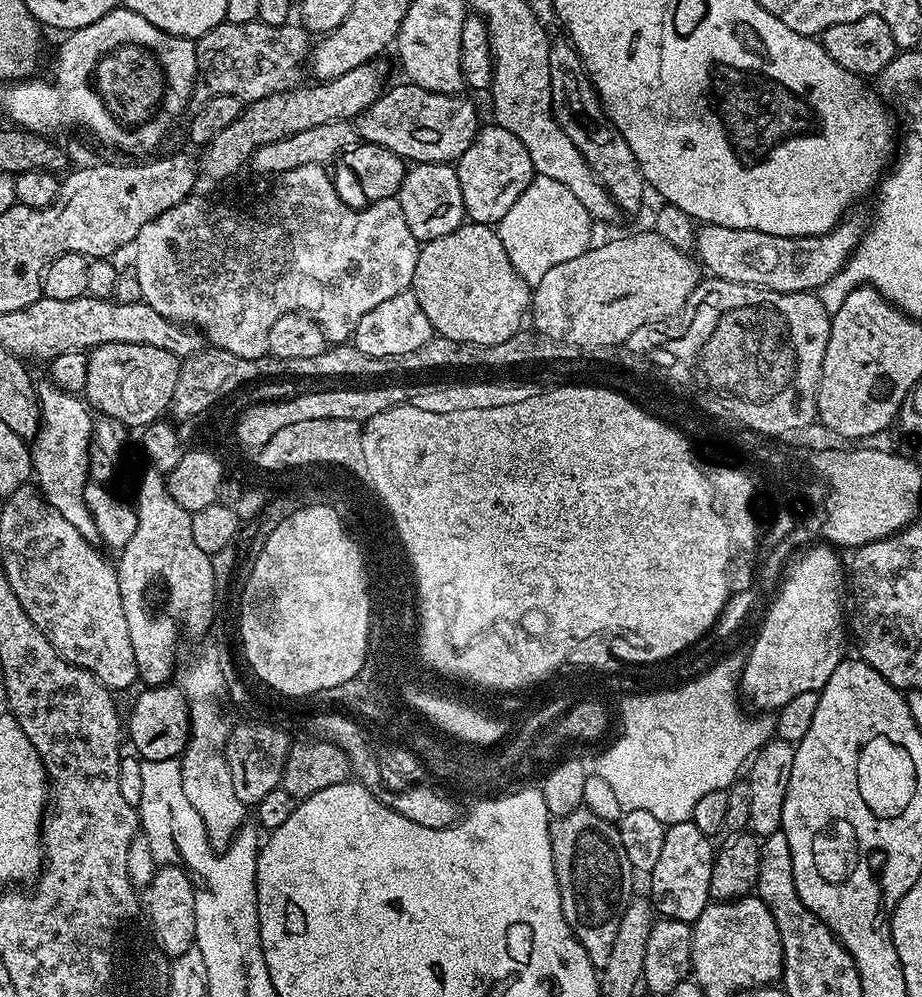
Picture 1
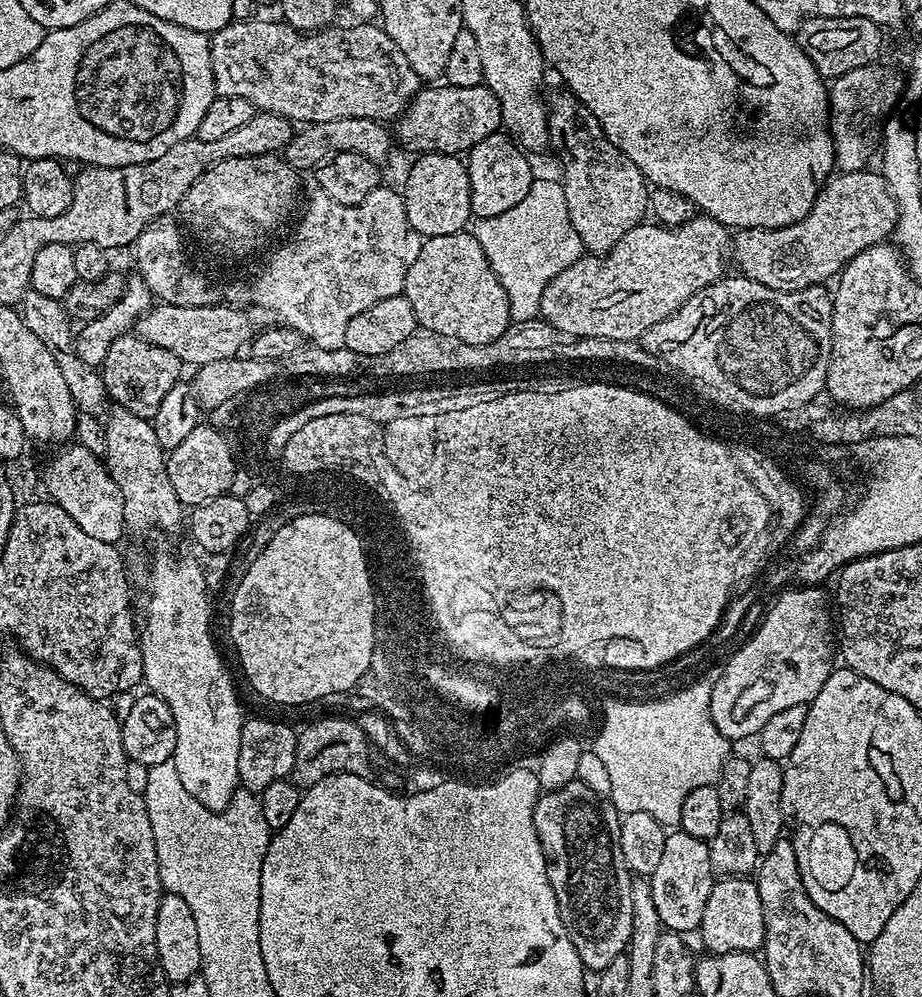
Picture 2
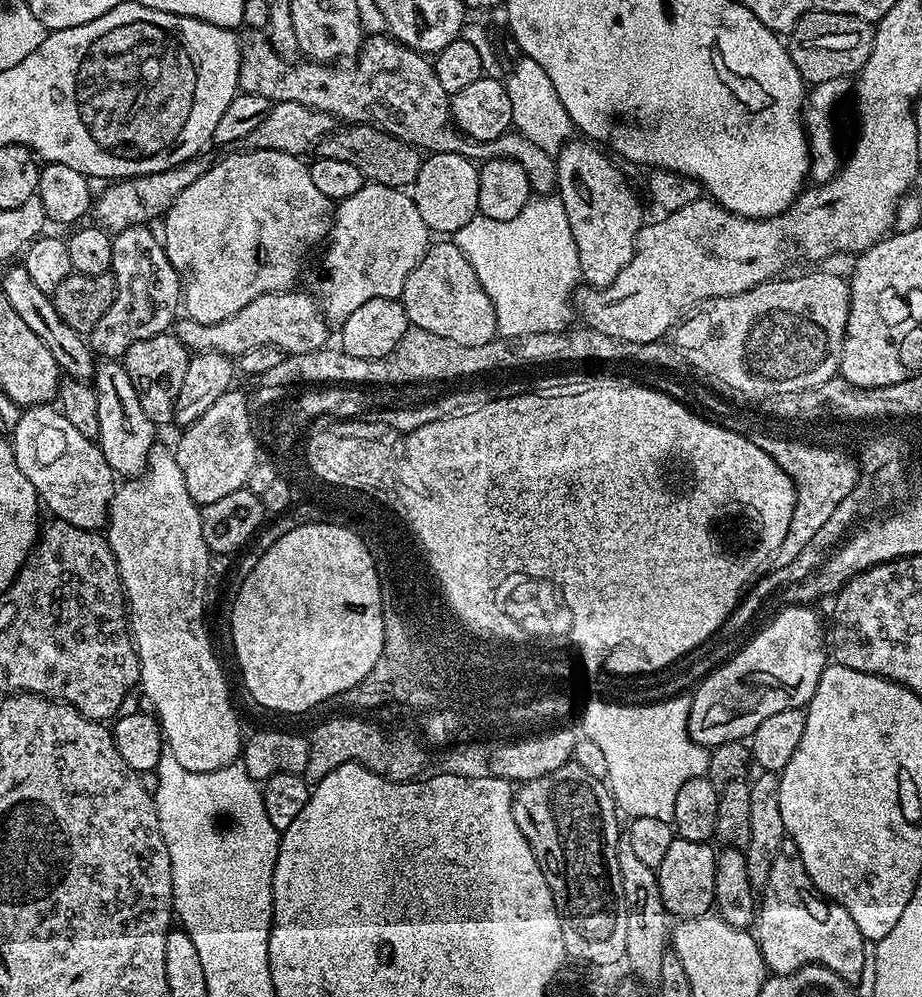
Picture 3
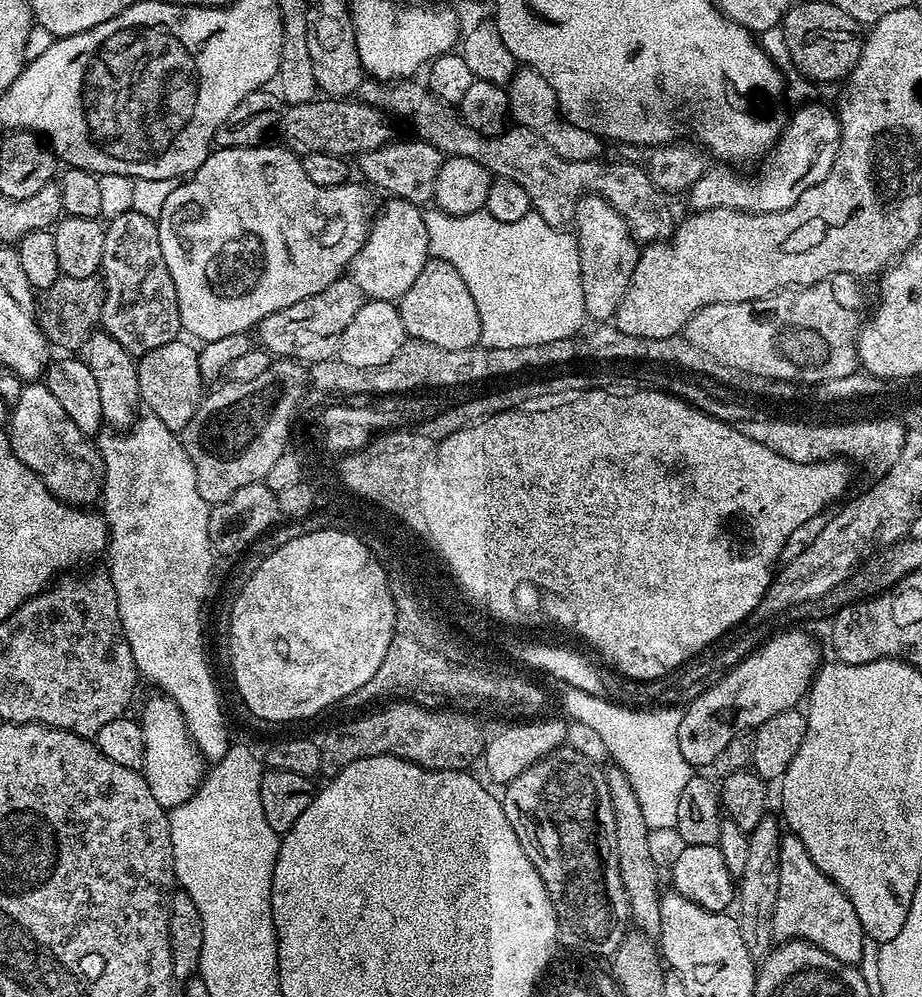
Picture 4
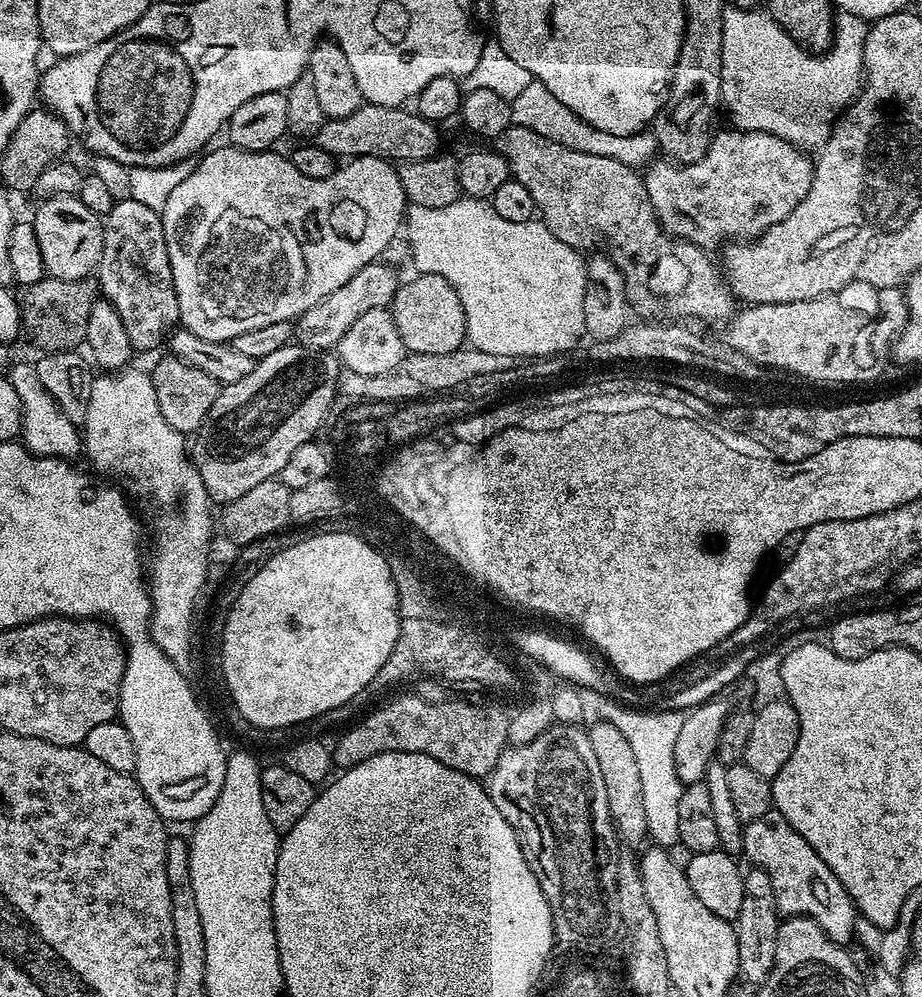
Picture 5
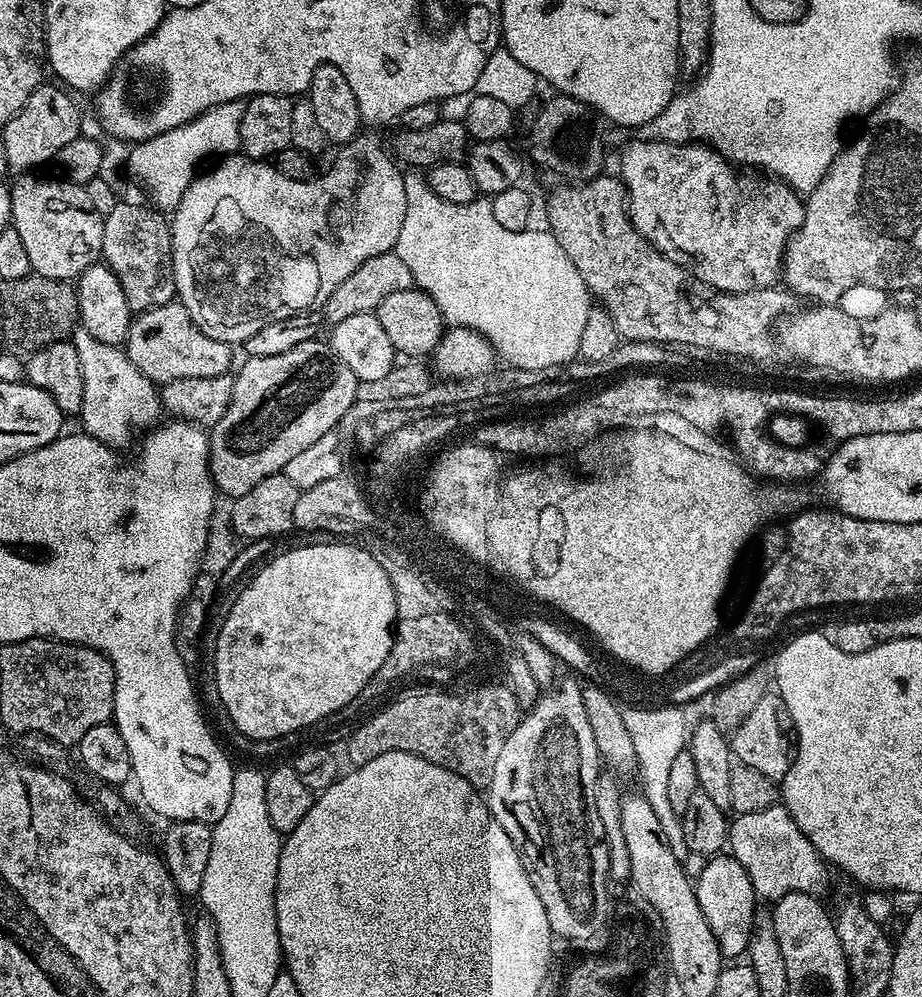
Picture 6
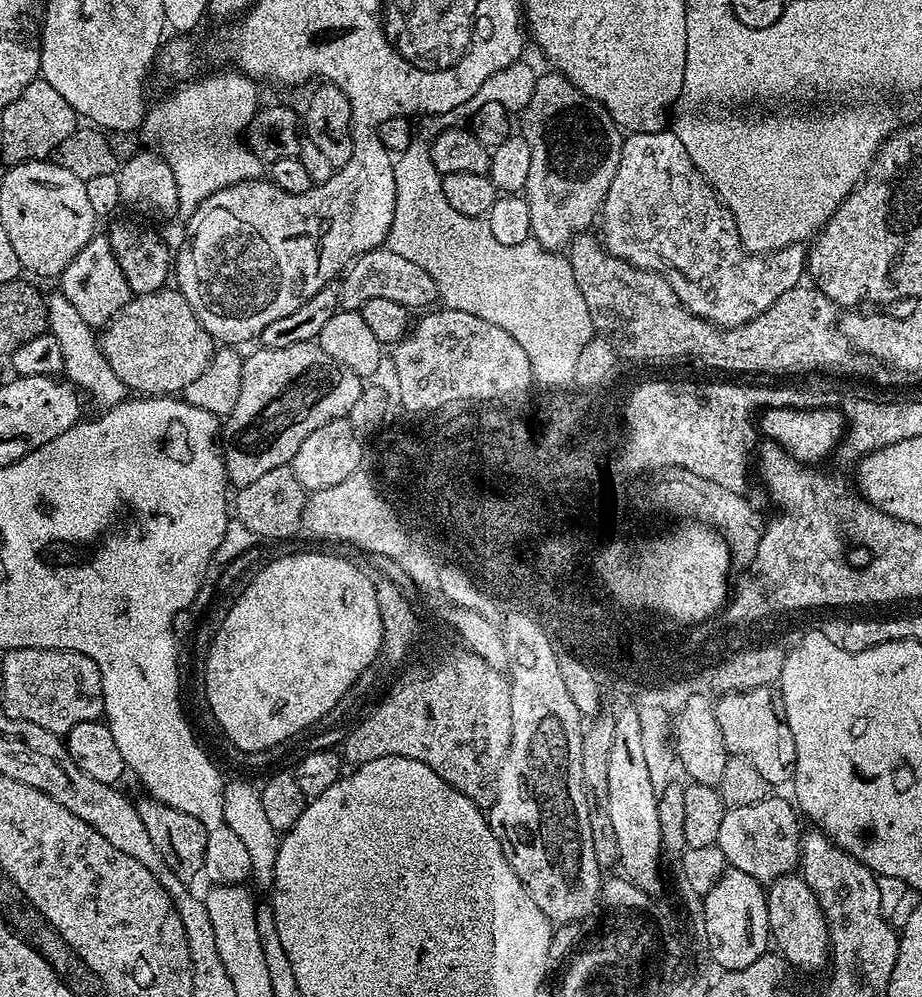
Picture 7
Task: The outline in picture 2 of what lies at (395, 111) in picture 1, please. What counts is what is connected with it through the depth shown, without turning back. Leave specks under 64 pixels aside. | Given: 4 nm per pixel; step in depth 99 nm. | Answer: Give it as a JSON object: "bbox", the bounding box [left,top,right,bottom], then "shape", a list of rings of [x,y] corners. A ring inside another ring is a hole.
{"bbox":[395,83,501,156],"shape":[[[445,83],[444,88],[436,87],[440,86],[421,87],[415,98],[408,103],[406,111],[395,121],[399,147],[401,144],[411,154],[441,152],[460,156],[478,146],[482,138],[501,131],[498,98],[494,98],[494,94],[483,83],[478,86]]]}

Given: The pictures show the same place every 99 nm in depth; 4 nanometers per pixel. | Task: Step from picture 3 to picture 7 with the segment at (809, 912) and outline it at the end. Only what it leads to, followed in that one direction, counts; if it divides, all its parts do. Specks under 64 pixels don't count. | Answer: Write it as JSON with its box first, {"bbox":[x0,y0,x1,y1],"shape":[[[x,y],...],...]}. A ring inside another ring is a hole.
{"bbox":[715,794,802,886],"shape":[[[770,794],[762,802],[754,802],[754,806],[728,808],[715,845],[722,850],[731,867],[742,870],[742,874],[750,874],[750,878],[767,886],[773,880],[797,871],[802,835],[799,819],[801,817],[791,799],[783,800],[776,794]]]}

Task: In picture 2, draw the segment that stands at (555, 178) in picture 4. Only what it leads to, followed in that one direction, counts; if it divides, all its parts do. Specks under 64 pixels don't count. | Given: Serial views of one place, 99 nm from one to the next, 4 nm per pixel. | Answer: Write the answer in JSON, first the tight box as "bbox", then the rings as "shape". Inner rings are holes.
{"bbox":[211,19,422,126],"shape":[[[233,19],[232,23],[222,26],[218,31],[211,33],[212,41],[212,69],[216,79],[217,96],[241,96],[252,103],[261,112],[273,112],[279,116],[285,116],[287,120],[295,122],[300,126],[317,124],[318,122],[334,122],[334,118],[370,118],[381,122],[392,122],[400,117],[408,108],[408,103],[413,100],[422,87],[420,75],[406,62],[406,54],[398,50],[394,38],[386,34],[386,30],[376,22],[356,22],[353,28],[336,28],[329,26],[319,34],[305,34],[291,25],[276,20],[250,20]]]}

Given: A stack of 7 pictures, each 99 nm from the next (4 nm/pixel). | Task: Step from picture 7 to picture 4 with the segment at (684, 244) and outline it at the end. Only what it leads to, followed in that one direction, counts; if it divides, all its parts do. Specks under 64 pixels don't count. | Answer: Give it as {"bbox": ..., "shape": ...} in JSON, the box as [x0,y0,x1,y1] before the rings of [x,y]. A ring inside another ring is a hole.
{"bbox":[686,103,840,212],"shape":[[[801,103],[797,107],[800,109],[793,116],[791,113],[787,117],[779,140],[771,152],[763,157],[764,165],[757,170],[756,176],[739,176],[734,170],[736,168],[732,166],[710,166],[706,169],[702,178],[698,178],[698,182],[694,182],[694,186],[686,193],[686,200],[693,204],[691,207],[697,212],[711,208],[733,208],[739,212],[781,212],[794,206],[794,202],[798,202],[798,198],[802,198],[802,194],[806,194],[810,186],[822,182],[822,178],[830,174],[830,166],[834,166],[834,158],[838,154],[840,122],[833,109],[831,112],[824,104],[812,103]]]}

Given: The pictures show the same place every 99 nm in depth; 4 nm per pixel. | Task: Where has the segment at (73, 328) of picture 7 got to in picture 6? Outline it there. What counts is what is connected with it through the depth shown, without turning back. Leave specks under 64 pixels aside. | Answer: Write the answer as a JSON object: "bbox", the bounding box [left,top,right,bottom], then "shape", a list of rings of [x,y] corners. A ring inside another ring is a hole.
{"bbox":[70,327,162,450],"shape":[[[77,327],[70,339],[82,366],[82,406],[78,420],[84,423],[81,424],[83,431],[98,438],[98,442],[117,450],[123,449],[123,444],[130,443],[139,428],[151,429],[161,419],[162,405],[157,385],[146,378],[134,362],[130,362],[123,347],[98,342],[98,338],[81,327]]]}

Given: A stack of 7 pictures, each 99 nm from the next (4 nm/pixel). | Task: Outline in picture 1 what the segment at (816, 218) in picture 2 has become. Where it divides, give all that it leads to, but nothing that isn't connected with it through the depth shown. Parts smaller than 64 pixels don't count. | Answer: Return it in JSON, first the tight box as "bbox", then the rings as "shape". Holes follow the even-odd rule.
{"bbox":[694,218,865,292],"shape":[[[851,218],[841,220],[821,236],[775,236],[762,234],[762,230],[738,230],[730,226],[714,224],[697,227],[694,252],[703,271],[709,277],[726,282],[749,284],[755,288],[769,288],[772,292],[812,292],[840,272],[848,257],[852,255],[852,251],[860,244],[860,238],[865,231],[865,221],[851,220]]]}

